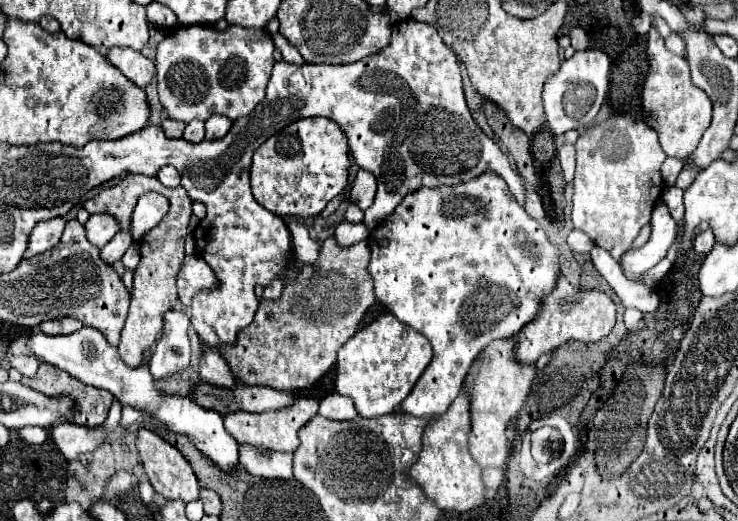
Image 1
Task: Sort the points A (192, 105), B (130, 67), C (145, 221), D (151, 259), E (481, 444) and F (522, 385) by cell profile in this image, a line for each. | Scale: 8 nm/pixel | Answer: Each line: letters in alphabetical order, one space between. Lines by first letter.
A
B
C
D
E F

